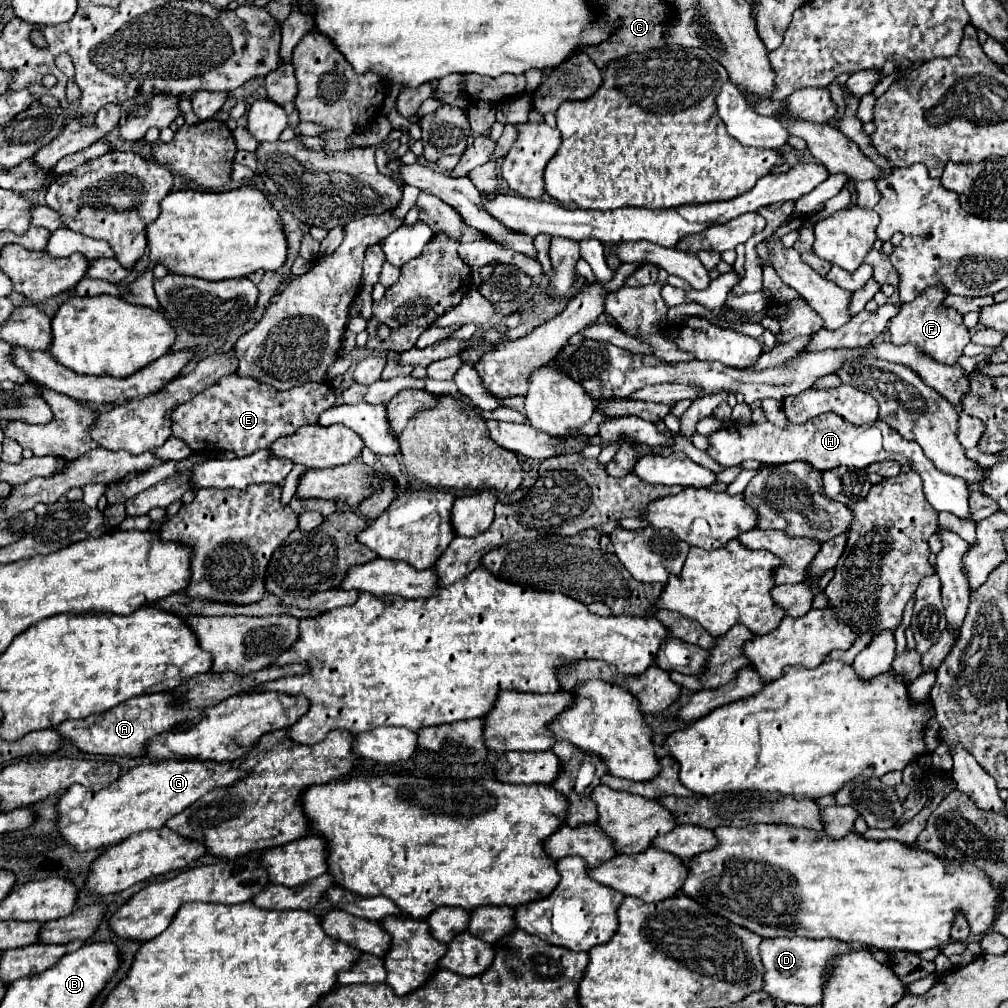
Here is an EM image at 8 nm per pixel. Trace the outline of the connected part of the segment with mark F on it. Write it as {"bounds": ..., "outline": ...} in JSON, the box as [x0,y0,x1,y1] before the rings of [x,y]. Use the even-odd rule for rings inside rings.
{"bounds":[890,286,970,364],"outline":[[[934,286],[928,288],[926,292],[922,292],[922,296],[918,296],[916,300],[912,300],[910,304],[902,304],[900,312],[890,320],[890,342],[892,344],[916,344],[926,356],[934,358],[936,362],[942,364],[956,364],[958,358],[962,356],[964,346],[970,342],[970,330],[962,324],[962,314],[958,314],[952,308],[944,308],[942,300],[944,300],[946,292],[942,286]]]}

